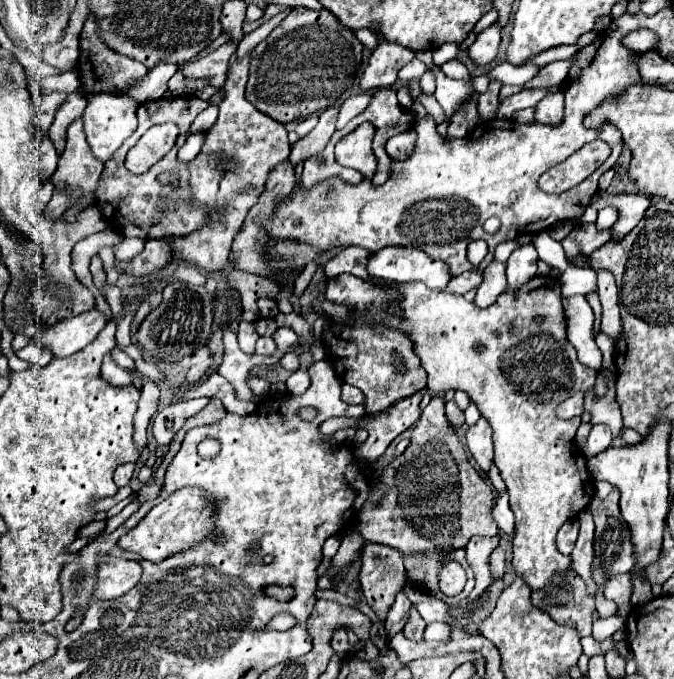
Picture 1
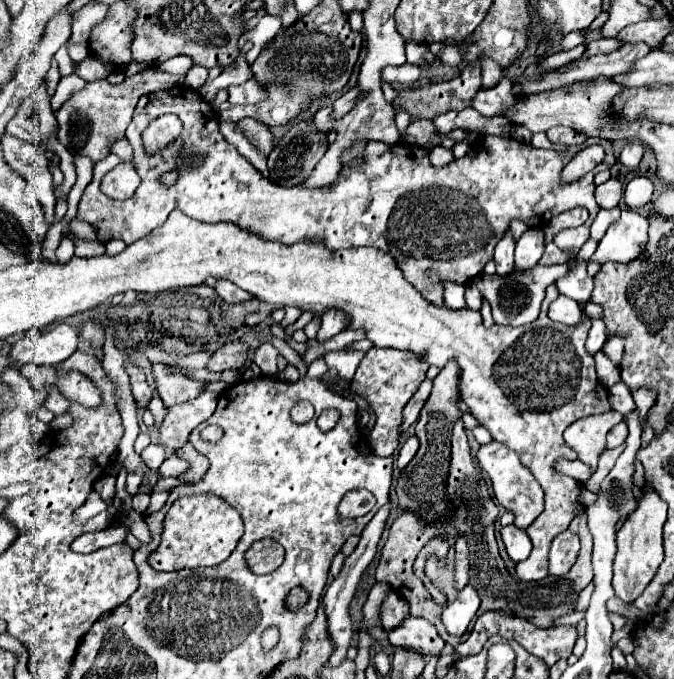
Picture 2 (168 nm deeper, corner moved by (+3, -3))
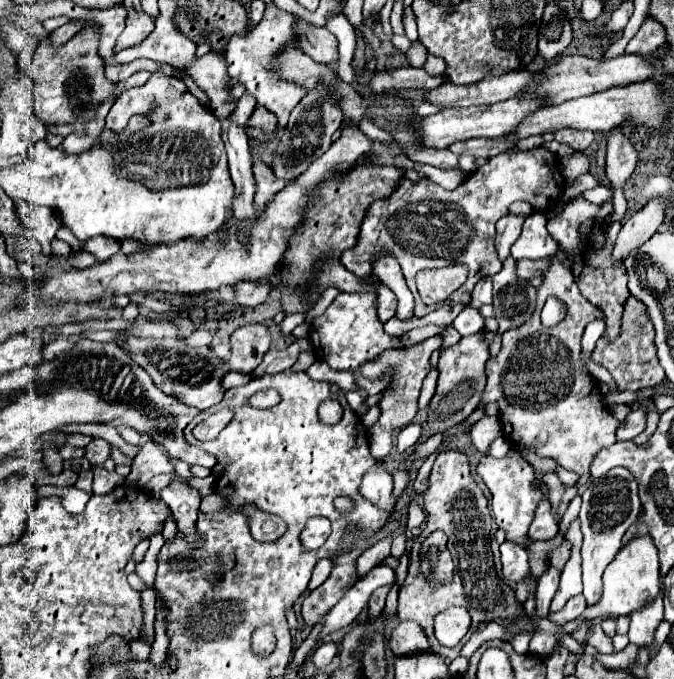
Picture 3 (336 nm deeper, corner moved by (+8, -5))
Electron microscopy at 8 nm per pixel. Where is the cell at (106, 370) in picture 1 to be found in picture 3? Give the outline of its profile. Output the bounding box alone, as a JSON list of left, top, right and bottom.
[224,372,252,388]

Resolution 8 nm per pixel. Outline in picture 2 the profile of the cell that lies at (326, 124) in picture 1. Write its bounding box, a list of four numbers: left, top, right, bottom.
[333,86,361,118]

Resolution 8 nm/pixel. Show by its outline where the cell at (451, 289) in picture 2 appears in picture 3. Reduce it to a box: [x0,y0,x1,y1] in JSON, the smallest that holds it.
[452,304,484,336]

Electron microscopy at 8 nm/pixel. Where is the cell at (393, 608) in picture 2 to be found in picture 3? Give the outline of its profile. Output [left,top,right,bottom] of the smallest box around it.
[388,620,428,656]

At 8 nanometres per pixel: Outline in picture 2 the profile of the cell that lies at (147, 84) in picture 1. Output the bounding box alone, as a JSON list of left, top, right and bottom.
[155,56,193,76]

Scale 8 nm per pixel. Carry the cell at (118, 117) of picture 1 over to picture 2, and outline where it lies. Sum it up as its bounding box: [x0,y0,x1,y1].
[101,140,141,198]

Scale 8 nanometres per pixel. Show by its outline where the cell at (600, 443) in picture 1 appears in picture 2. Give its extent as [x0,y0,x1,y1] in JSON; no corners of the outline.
[607,422,627,448]

